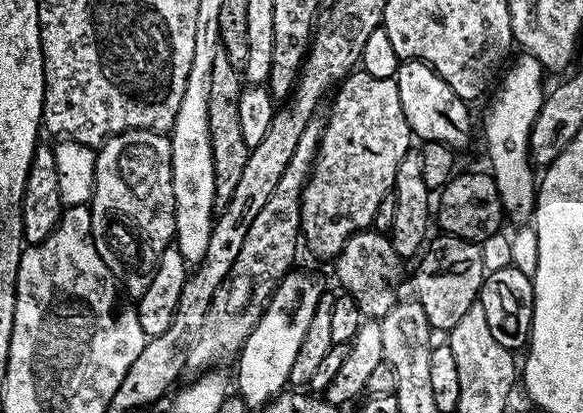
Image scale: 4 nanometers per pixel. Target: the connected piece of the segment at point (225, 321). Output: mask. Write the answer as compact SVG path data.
M314 116L308 123L308 127L304 127L304 135L300 135L300 143L296 143L296 151L292 153L292 159L288 159L288 167L284 167L284 175L280 175L280 183L276 183L276 187L272 190L272 195L268 195L268 203L264 203L264 208L260 210L260 215L256 215L255 221L252 223L252 227L248 230L248 236L244 239L244 247L240 247L240 255L236 255L236 263L232 263L232 271L224 279L224 283L220 283L220 287L216 291L216 295L212 295L212 303L208 307L208 315L204 319L204 327L200 327L200 335L198 341L192 343L192 351L188 351L188 359L186 360L185 372L190 375L201 375L207 371L213 370L221 361L233 362L237 358L238 354L242 351L242 344L248 339L248 335L256 327L256 323L262 318L262 311L266 307L266 302L269 301L271 295L274 293L274 287L276 284L275 279L280 279L285 273L290 272L295 268L296 262L294 261L298 257L298 245L300 249L300 238L302 237L302 192L306 186L306 181L310 178L310 171L314 168L314 160L318 158L318 144L322 138L322 130L324 128L324 121L321 116Z

